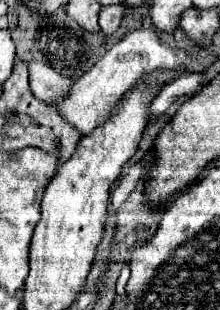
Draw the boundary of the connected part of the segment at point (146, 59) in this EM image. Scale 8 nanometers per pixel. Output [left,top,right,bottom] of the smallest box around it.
[50,29,184,137]

